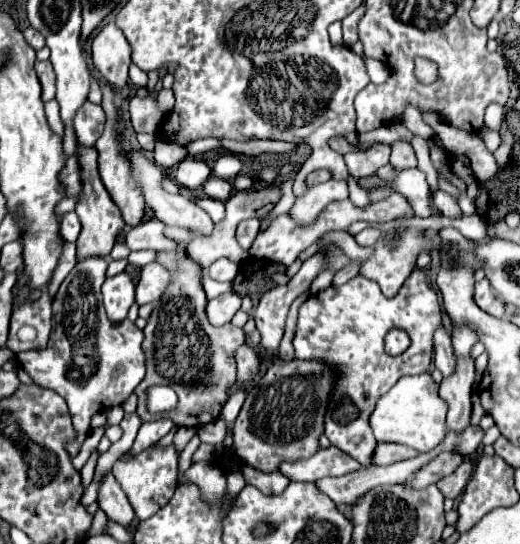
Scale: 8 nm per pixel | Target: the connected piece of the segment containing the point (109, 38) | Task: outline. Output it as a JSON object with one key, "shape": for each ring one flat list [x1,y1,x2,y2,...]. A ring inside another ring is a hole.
{"shape":[[115,23,105,25,97,31,91,41,91,57,93,65,101,73,101,77,113,87,127,85,127,71,131,65,131,45,117,29]]}

